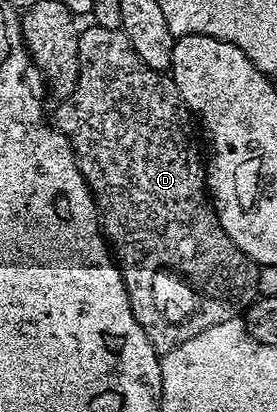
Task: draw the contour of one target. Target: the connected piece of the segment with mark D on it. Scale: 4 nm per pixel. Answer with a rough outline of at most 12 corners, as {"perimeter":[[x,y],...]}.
{"perimeter":[[78,36],[52,114],[155,351],[251,305],[174,79]]}

